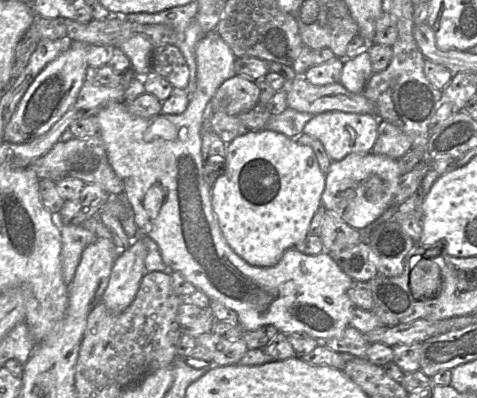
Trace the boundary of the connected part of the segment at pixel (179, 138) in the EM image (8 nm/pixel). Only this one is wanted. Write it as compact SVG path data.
M217 32L205 35L197 43L195 55L196 89L182 114L160 113L143 118L131 113L125 101L112 102L96 114L109 163L124 182L125 202L134 213L139 235L150 237L156 242L164 263L174 272L181 273L210 300L217 300L234 310L244 330L254 331L262 326L273 325L280 333L303 332L320 343L340 336L350 325L355 307L348 295L353 280L341 270L328 252L307 255L293 247L284 252L276 265L257 267L238 256L226 242L212 210L211 186L203 176L201 135L206 129L207 104L224 81L236 76L237 57Z

